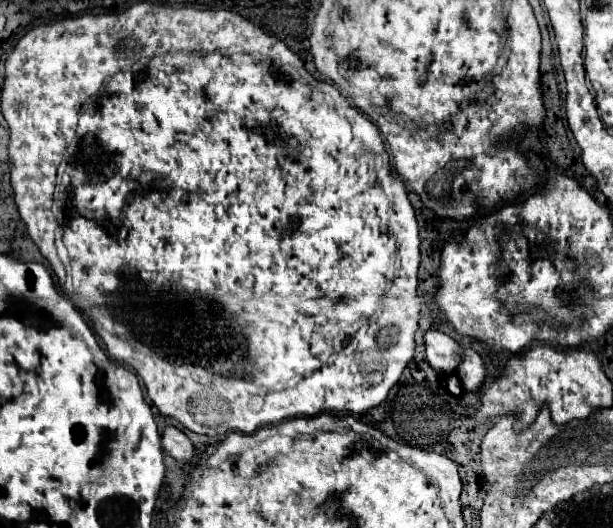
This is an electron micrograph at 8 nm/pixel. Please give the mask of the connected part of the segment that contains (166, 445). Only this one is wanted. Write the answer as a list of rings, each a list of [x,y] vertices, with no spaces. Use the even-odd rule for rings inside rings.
[[[168,425],[162,433],[162,449],[178,461],[190,461],[194,457],[192,441],[174,425]]]

